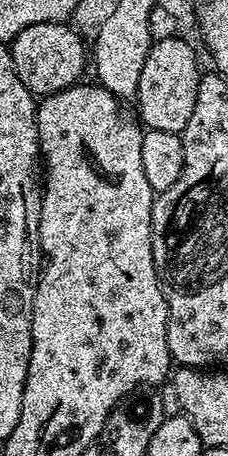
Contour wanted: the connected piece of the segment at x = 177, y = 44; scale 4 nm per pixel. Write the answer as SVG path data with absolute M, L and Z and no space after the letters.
M182 35L154 41L148 51L148 59L144 59L144 67L140 70L136 104L141 124L146 129L182 134L196 107L199 76L198 57Z

